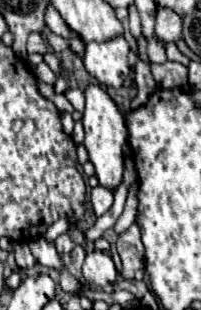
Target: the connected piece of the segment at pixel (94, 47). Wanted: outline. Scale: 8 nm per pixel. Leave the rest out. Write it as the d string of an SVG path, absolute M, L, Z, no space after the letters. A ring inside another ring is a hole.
M123 36L109 38L105 42L89 42L85 48L85 68L95 76L103 86L121 88L123 80L129 74L127 66L129 44Z

